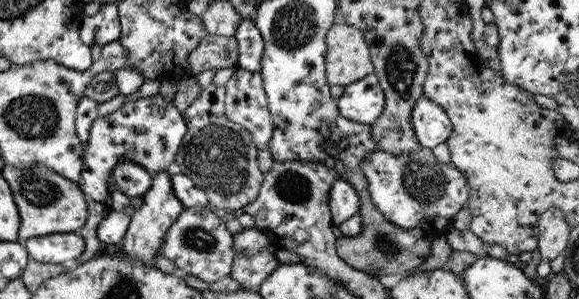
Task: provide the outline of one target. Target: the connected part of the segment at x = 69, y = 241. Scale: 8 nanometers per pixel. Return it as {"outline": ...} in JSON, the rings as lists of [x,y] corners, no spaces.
{"outline":[[[75,232],[35,236],[23,241],[31,260],[63,264],[67,259],[77,259],[85,251],[85,242]]]}

